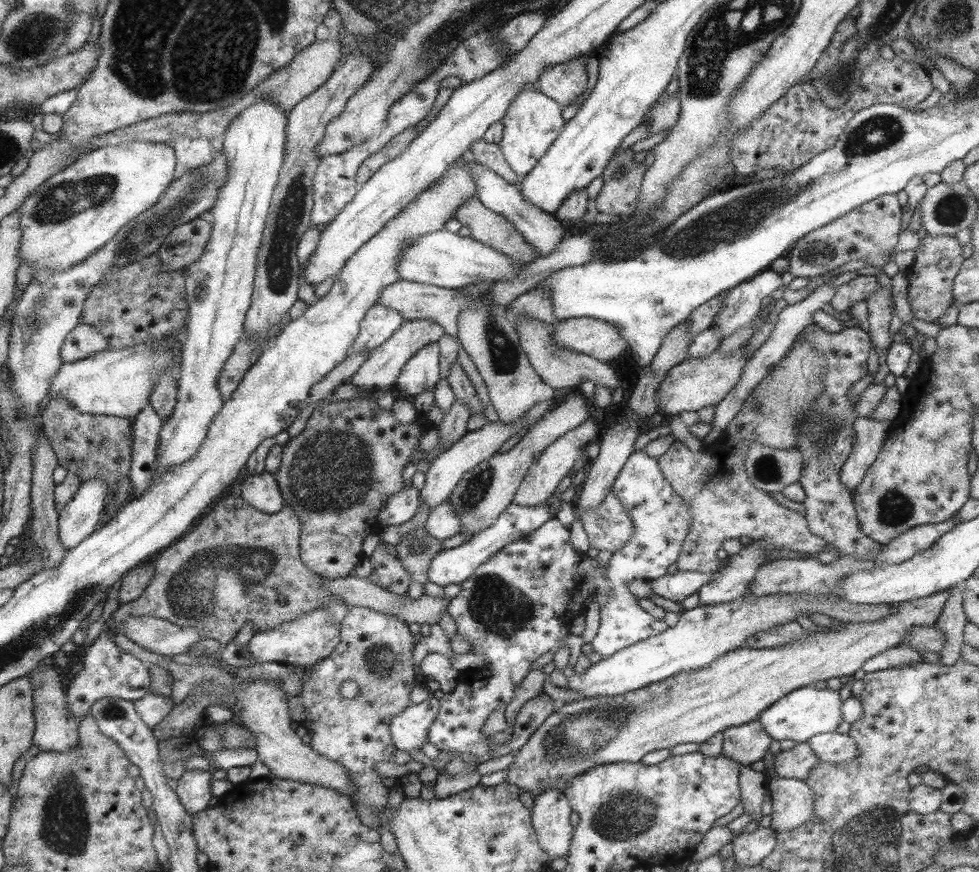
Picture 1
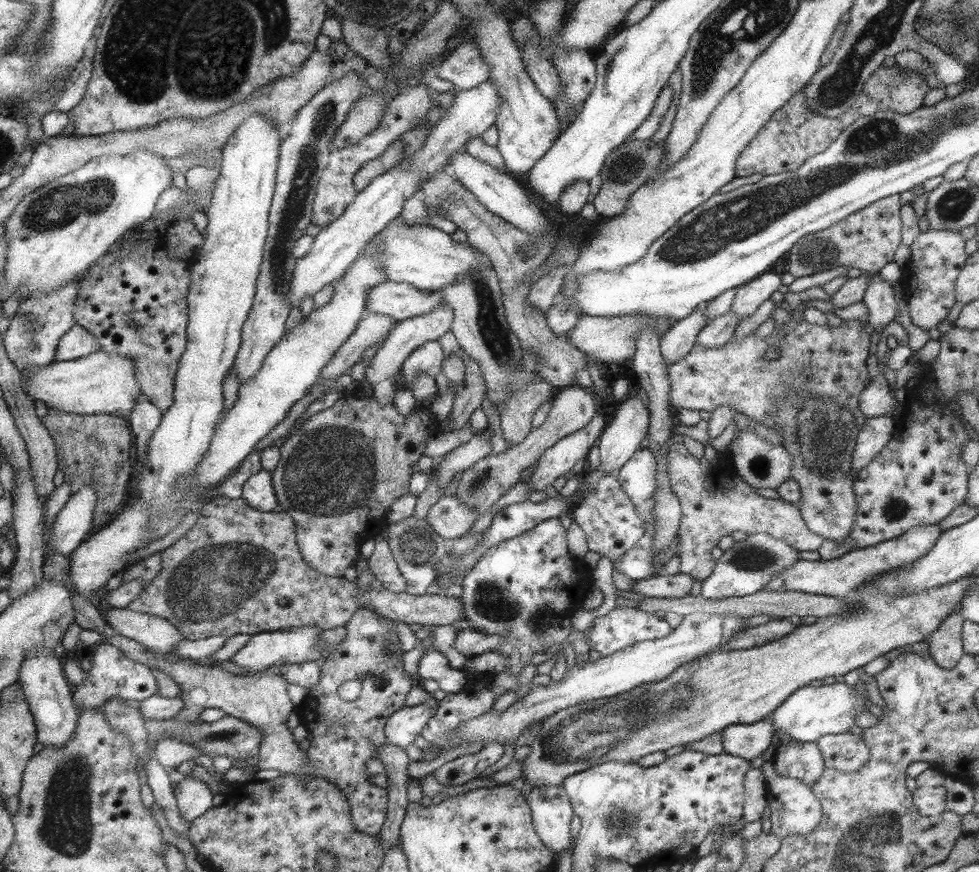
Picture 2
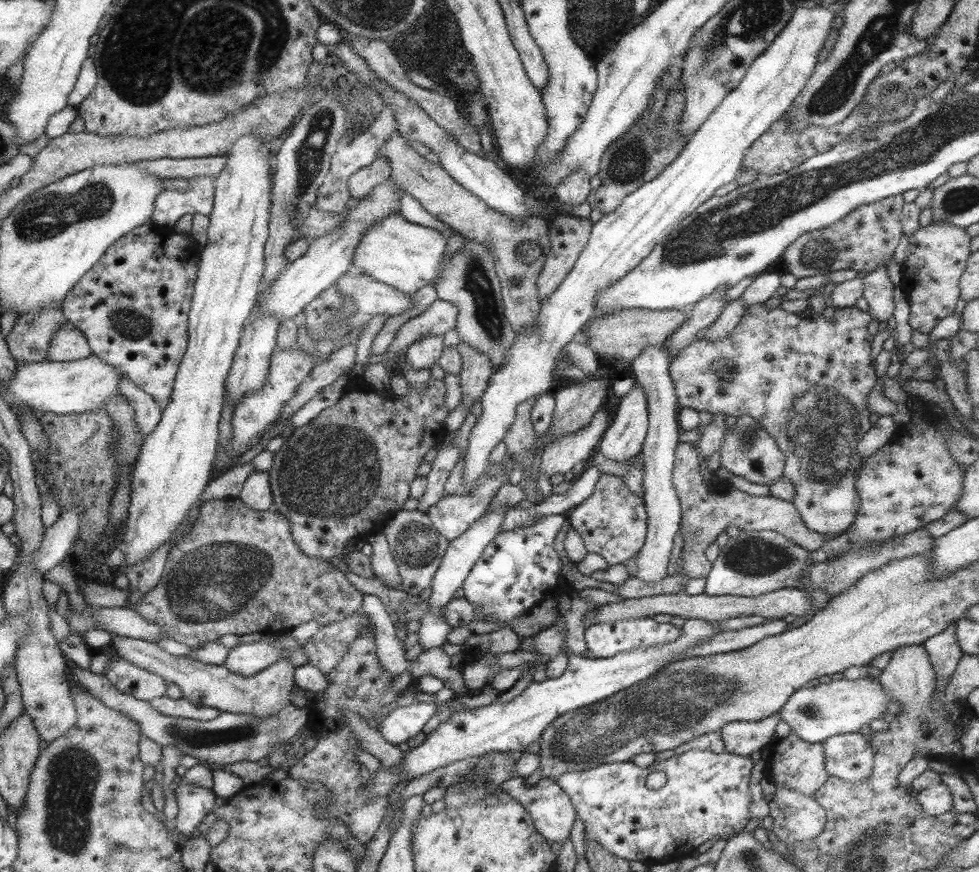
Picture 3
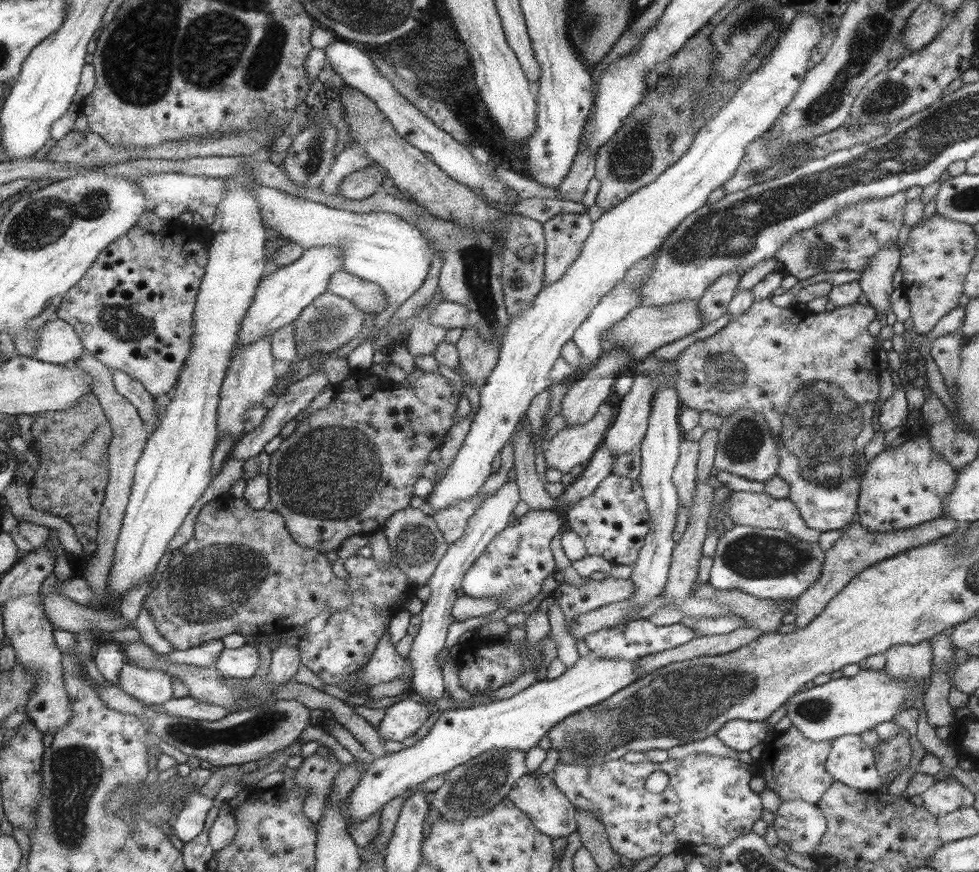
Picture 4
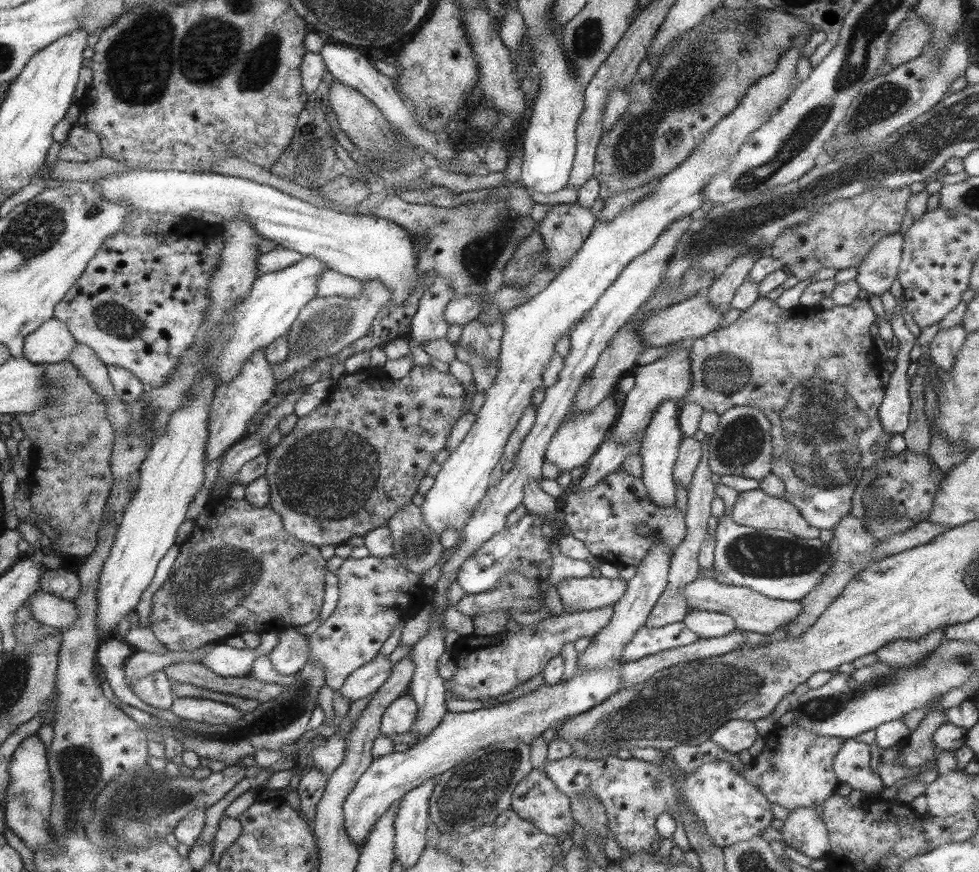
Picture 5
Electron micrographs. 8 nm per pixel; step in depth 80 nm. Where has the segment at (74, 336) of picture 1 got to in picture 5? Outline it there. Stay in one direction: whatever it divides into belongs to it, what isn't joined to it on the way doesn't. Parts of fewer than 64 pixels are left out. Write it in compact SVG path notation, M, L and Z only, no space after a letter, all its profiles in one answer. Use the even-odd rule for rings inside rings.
M53 317L26 338L24 357L29 362L57 364L66 361L76 348L76 338L66 322Z

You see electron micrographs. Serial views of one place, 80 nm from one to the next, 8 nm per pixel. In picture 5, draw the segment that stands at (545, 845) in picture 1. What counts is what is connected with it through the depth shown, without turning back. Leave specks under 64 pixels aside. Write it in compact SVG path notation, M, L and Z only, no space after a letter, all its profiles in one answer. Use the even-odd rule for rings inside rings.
M542 768L531 769L527 776L520 780L515 792L512 793L510 808L516 811L522 819L527 819L533 826L544 831L545 834L557 836L567 830L571 832L573 828L571 799L560 791Z

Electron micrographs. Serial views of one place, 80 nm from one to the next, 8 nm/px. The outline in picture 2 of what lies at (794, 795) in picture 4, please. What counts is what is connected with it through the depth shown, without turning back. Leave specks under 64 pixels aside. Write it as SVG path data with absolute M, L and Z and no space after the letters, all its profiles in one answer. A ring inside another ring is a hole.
M795 739L780 743L771 761L778 775L795 778L809 789L816 784L825 769L817 743L797 742Z

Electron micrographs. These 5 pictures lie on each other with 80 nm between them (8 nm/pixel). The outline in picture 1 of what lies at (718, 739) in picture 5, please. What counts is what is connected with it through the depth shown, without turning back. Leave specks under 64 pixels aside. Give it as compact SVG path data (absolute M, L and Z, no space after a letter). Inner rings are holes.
M757 720L729 727L722 730L721 734L721 755L738 762L739 765L750 765L762 760L765 750L771 744L771 736Z

